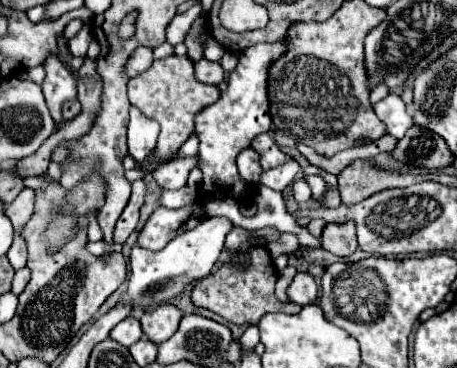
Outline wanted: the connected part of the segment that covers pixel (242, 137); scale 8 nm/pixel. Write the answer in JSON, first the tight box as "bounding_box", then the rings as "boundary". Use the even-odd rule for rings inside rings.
{"bounding_box":[193,36,287,196],"boundary":[[[287,36],[283,40],[271,44],[255,44],[239,54],[237,68],[229,74],[229,86],[219,96],[217,102],[209,104],[195,116],[195,130],[193,134],[199,138],[197,150],[197,168],[203,172],[203,186],[201,196],[215,196],[221,192],[225,196],[251,196],[249,184],[245,184],[237,174],[237,154],[245,150],[251,140],[267,132],[271,128],[271,114],[269,114],[269,96],[267,96],[267,80],[269,68],[279,54],[287,52]]]}

